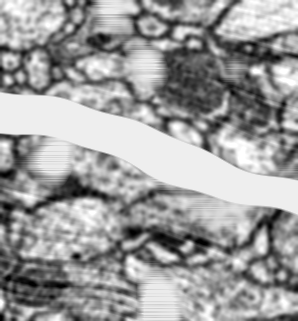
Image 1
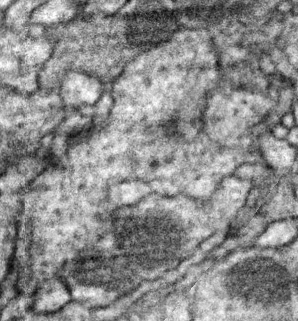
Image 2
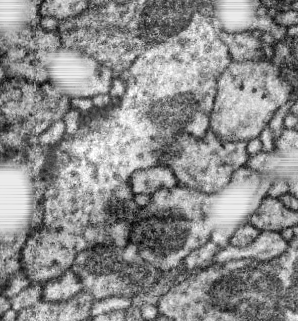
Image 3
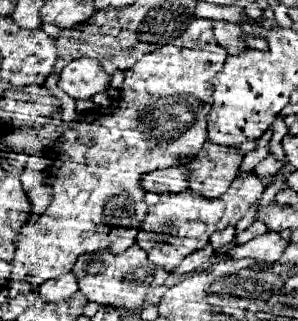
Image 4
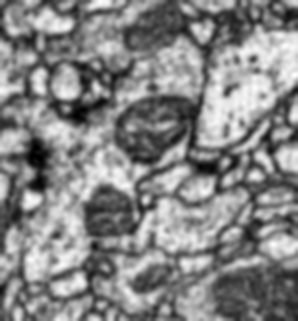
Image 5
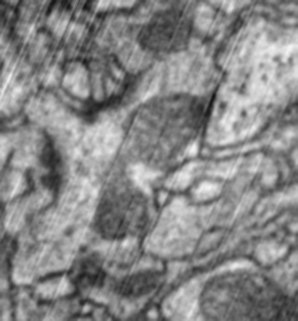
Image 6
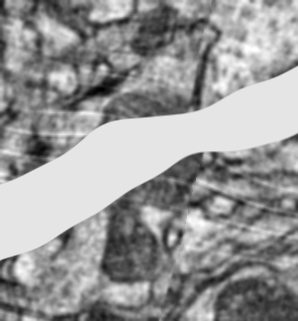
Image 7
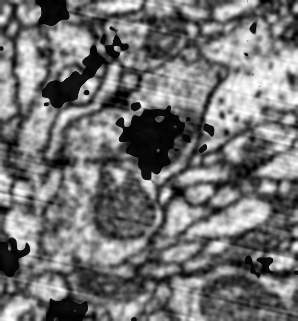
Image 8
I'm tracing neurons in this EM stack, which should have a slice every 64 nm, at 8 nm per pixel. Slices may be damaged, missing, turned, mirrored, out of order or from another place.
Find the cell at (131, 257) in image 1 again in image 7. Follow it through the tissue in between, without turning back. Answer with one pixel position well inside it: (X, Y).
(60, 74)

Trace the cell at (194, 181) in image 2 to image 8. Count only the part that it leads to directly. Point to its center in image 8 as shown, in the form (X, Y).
(197, 195)

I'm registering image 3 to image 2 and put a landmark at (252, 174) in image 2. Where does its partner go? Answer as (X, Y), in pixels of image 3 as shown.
(263, 163)

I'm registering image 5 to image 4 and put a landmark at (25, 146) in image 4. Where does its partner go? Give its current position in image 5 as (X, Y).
(12, 149)

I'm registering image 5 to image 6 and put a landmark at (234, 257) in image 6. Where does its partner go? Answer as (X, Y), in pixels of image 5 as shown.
(247, 254)

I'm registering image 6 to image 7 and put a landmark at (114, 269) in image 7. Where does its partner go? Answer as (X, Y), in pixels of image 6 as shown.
(106, 227)

